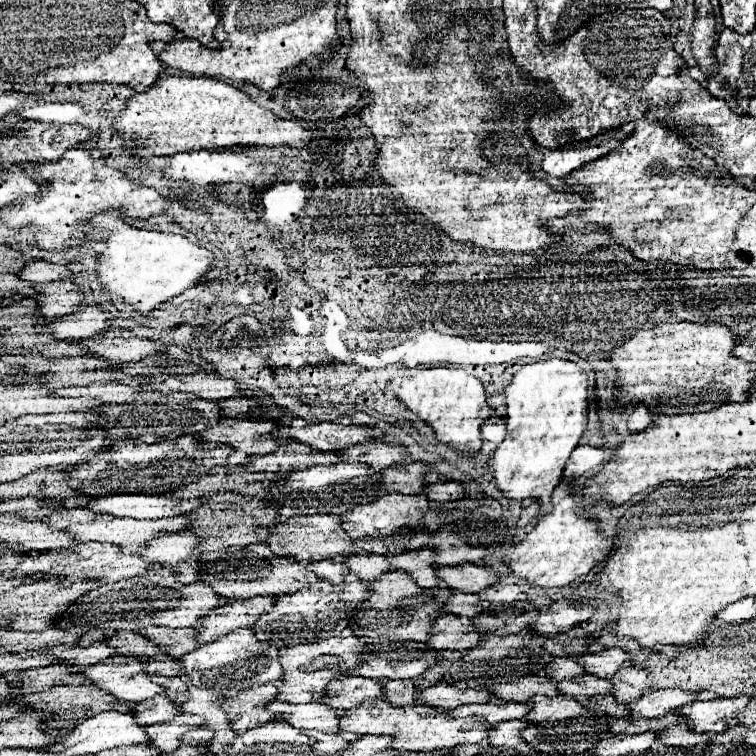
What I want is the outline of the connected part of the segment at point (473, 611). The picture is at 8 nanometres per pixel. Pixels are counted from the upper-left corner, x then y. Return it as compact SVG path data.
M453 592L447 604L443 606L445 612L449 614L459 614L459 616L469 616L475 618L483 612L483 600L479 594L463 594L463 592Z

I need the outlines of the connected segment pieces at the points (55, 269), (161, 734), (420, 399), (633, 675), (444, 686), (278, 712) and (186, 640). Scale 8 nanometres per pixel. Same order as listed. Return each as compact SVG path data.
M31 260L21 270L21 276L31 282L51 282L51 280L71 280L73 272L69 266L47 262L47 260Z
M183 716L183 718L173 720L173 722L147 726L147 734L149 734L153 746L157 746L163 752L173 752L183 744L183 734L189 728L195 728L201 724L203 724L201 716Z
M455 366L403 368L393 380L395 396L437 432L437 440L453 444L461 454L475 454L481 448L481 424L491 416L487 394L479 378Z
M625 666L611 678L613 690L611 694L619 704L633 702L651 690L651 674L645 668Z
M447 682L435 684L431 688L425 688L417 702L427 704L427 706L437 706L445 710L459 708L461 704L471 704L471 702L491 702L495 696L489 692L477 692L477 690L459 690Z
M271 702L267 710L277 718L285 720L297 728L313 728L327 734L337 734L339 722L345 716L345 710L333 710L329 704L287 704Z
M149 626L141 630L143 636L155 640L155 644L165 646L173 658L187 654L199 646L195 640L195 628L167 628L167 626Z

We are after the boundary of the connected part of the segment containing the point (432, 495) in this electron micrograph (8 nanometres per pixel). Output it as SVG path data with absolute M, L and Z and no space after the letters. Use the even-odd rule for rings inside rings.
M437 482L437 484L429 484L429 488L425 488L425 494L429 496L429 500L435 502L447 502L447 500L459 500L465 496L465 484L463 482Z

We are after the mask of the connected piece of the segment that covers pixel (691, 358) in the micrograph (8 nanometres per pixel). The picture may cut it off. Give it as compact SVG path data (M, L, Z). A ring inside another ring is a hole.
M681 320L681 322L671 322L671 324L663 324L663 326L657 326L653 330L639 330L629 342L625 342L623 346L615 348L613 354L611 354L611 364L613 368L617 368L617 384L621 386L621 390L617 392L617 398L621 404L627 404L627 402L641 402L641 404L647 404L651 408L651 412L655 414L685 414L685 412L711 412L715 408L719 408L719 404L725 404L725 402L745 402L749 398L749 390L751 386L755 384L755 364L749 364L737 356L733 356L733 348L737 346L737 336L731 332L729 326L725 324L719 324L719 322L709 322L709 324L695 324L695 322L687 322L687 320Z

